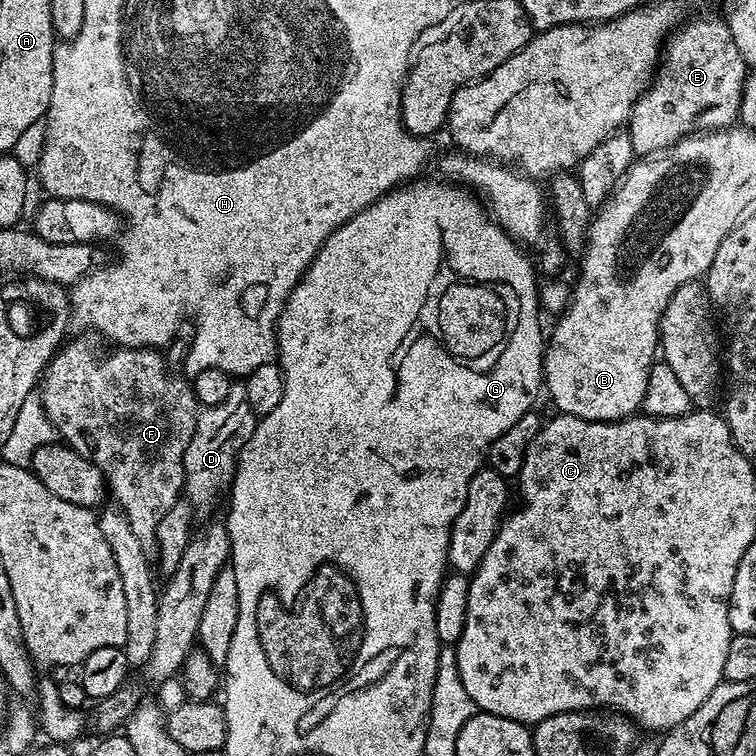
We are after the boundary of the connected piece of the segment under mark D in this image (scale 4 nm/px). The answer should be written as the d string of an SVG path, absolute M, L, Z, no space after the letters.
M233 383L226 402L218 406L204 408L196 417L194 434L190 446L186 446L184 459L183 495L192 503L197 513L208 512L216 504L220 491L231 489L236 473L236 463L240 461L240 451L246 446L250 434L254 434L258 417L250 410L243 383Z

